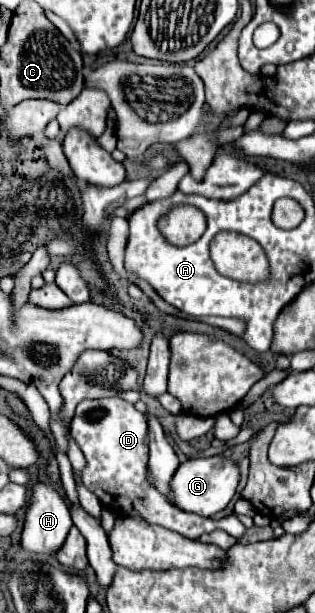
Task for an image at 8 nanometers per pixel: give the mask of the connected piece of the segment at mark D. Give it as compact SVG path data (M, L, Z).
M115 396L109 400L83 400L75 416L71 420L71 436L81 448L87 466L83 470L83 486L91 490L99 502L109 508L117 516L139 516L149 524L159 524L167 530L172 530L199 538L203 532L225 530L227 534L239 538L245 532L245 526L237 520L237 516L227 516L223 520L205 518L191 512L181 512L171 506L155 488L149 486L147 480L147 460L149 460L149 424L147 414L139 412L131 402Z

